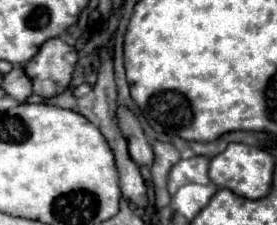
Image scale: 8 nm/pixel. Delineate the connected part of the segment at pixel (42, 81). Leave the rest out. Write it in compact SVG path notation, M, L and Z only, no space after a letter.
M60 38L44 42L44 48L40 48L40 52L28 64L24 64L24 70L32 78L34 94L52 98L68 90L76 62L78 52L74 46L64 44Z

